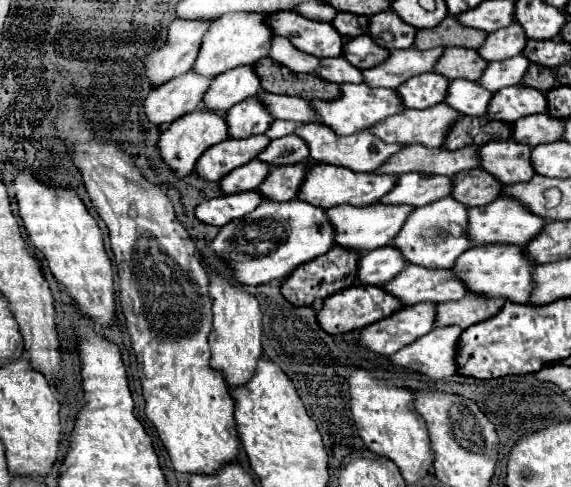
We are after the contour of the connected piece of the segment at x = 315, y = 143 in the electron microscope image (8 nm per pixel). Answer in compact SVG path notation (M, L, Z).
M301 124L295 134L303 138L309 146L311 158L319 164L331 164L331 166L343 166L353 172L375 172L391 154L399 152L399 144L385 144L371 132L355 132L351 136L337 136L333 130L329 132L327 126L319 124Z

